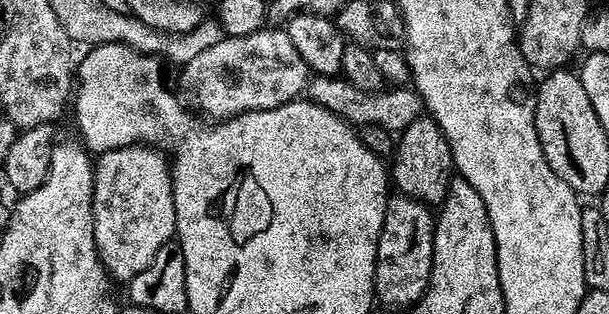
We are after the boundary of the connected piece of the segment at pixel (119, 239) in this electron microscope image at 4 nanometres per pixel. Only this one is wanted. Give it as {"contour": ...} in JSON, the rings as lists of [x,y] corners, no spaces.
{"contour":[[[138,142],[122,148],[109,148],[96,157],[93,165],[93,241],[101,265],[114,281],[128,282],[139,274],[139,270],[147,270],[159,246],[174,239],[176,230],[173,173],[164,151]]]}

